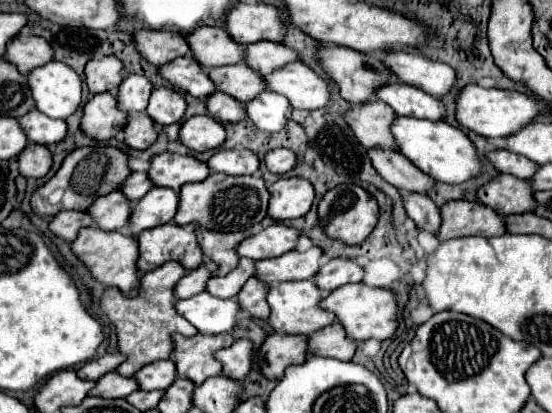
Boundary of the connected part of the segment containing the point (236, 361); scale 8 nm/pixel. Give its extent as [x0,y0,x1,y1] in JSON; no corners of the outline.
[216,339,252,381]

